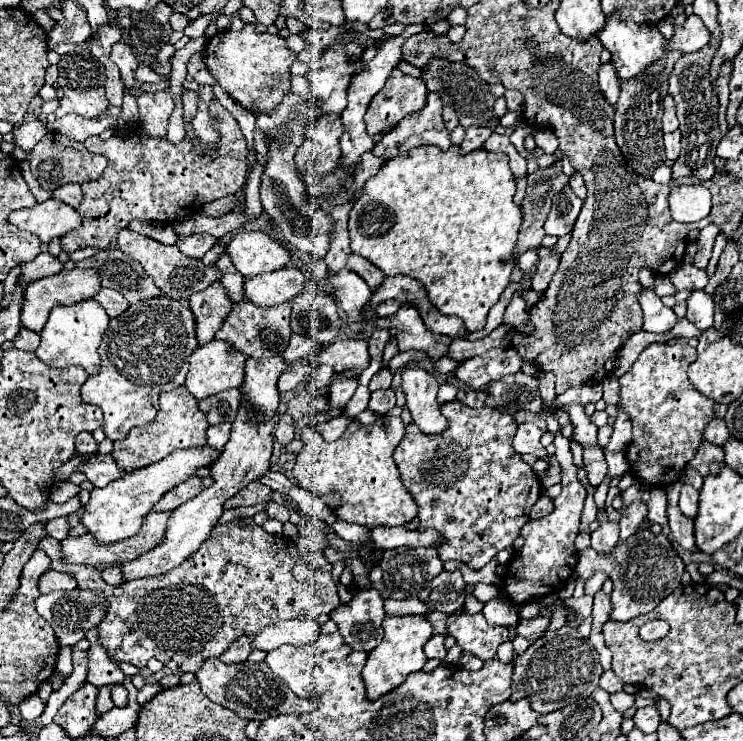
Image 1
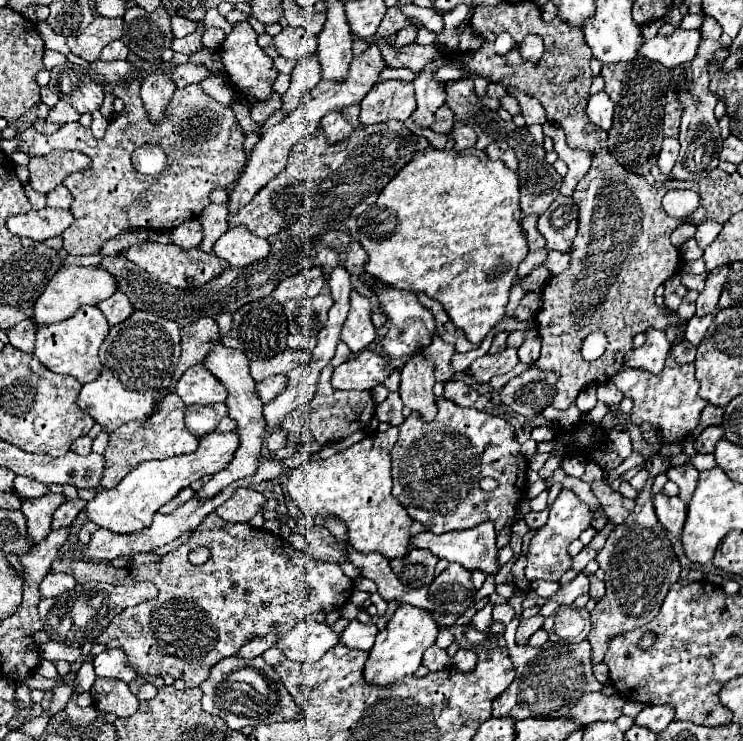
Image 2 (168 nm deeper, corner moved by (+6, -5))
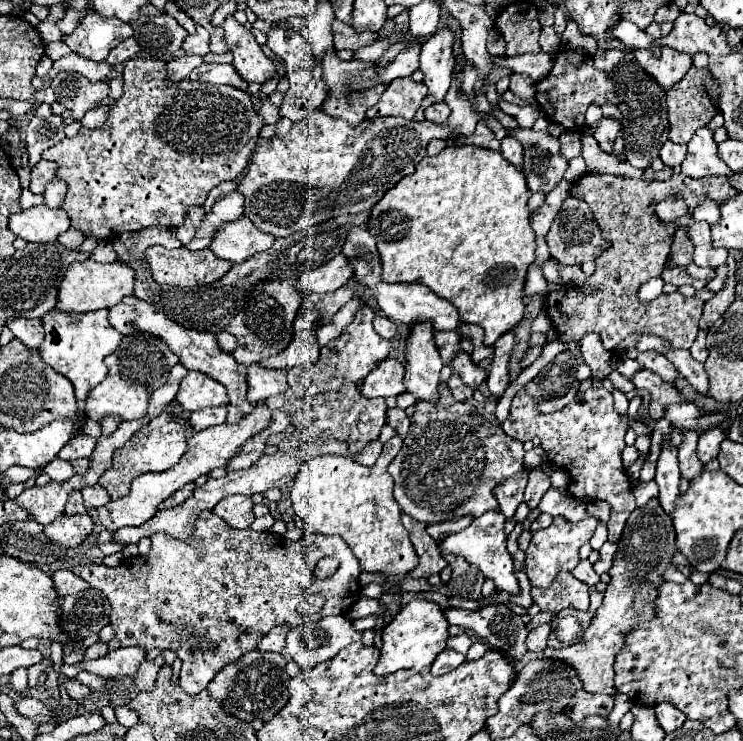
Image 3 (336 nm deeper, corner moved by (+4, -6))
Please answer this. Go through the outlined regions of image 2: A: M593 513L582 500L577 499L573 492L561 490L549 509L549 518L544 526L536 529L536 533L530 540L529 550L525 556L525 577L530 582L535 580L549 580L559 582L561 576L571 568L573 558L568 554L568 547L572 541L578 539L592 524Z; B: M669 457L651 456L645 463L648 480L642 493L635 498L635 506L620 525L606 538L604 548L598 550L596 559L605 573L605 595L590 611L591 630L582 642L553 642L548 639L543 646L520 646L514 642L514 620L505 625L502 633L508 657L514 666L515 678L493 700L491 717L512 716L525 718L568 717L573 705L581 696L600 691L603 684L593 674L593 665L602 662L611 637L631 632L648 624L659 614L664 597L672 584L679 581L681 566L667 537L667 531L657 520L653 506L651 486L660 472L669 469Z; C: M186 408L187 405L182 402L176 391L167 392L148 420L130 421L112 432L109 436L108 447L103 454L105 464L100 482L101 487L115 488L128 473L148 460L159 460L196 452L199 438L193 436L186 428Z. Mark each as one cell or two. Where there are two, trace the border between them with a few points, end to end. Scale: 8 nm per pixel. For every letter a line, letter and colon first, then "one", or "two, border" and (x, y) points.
A: one
B: two, border (586, 639), (591, 646), (591, 662), (593, 664)
C: one

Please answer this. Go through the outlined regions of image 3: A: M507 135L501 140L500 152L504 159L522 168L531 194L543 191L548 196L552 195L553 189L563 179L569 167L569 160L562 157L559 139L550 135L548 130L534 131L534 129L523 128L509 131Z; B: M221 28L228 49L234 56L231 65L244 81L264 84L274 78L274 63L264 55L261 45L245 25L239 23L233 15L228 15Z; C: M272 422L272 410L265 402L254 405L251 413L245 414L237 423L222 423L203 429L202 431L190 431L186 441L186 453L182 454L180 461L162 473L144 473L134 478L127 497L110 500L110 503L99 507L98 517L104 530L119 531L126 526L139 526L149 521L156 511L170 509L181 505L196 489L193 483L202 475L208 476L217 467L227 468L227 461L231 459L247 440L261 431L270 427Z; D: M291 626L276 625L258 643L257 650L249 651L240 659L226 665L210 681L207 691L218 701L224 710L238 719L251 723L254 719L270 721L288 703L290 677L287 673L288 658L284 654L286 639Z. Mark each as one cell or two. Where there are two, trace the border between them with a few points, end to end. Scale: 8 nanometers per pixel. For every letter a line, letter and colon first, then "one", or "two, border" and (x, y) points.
A: two, border (508, 136), (514, 136), (523, 147), (522, 167)
B: one
C: two, border (192, 482), (186, 482), (170, 494), (157, 506), (157, 510)
D: two, border (256, 650), (270, 651), (283, 653)

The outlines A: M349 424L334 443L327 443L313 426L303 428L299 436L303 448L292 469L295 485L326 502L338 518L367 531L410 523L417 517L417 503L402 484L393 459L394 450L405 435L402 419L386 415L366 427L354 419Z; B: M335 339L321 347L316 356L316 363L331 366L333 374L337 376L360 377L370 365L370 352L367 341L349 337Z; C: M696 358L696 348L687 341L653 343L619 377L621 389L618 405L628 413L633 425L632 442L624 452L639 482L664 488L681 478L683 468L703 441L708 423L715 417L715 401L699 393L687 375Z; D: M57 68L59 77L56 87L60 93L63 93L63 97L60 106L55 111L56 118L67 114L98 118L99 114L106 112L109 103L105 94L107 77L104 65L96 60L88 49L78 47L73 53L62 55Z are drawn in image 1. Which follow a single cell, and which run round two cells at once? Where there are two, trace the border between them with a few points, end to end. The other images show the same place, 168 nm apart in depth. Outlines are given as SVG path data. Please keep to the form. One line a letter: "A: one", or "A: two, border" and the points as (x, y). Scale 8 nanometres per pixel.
A: one
B: one
C: one
D: one

